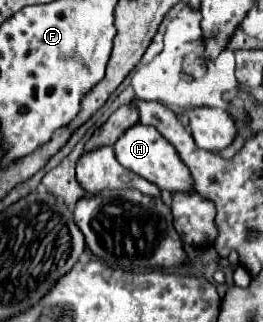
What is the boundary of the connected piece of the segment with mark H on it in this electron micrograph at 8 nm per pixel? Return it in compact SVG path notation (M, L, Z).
M135 124L133 128L129 128L113 146L115 156L119 160L121 166L125 166L127 170L143 176L145 180L153 182L159 190L165 192L187 192L193 194L193 178L189 168L183 164L183 160L179 158L177 150L161 136L161 132L153 126L143 126L143 124Z

